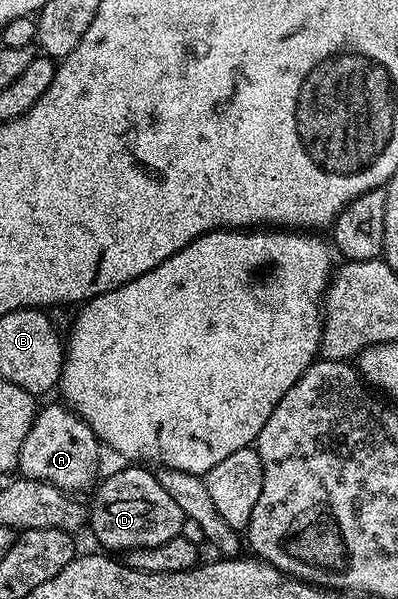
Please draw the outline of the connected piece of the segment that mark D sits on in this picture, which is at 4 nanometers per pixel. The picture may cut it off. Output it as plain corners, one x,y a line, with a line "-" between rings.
147,467
127,468
131,469
119,469
108,477
106,474
94,490
95,502
89,505
89,530
104,545
100,546
107,551
148,549
180,536
184,520
181,507
161,487
154,472

